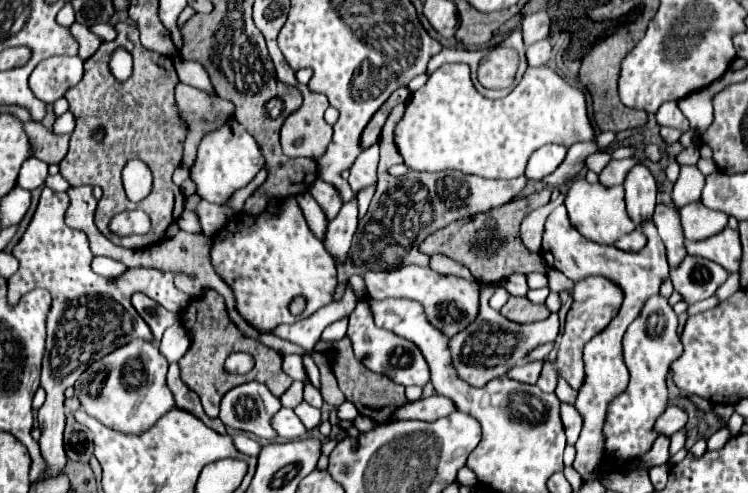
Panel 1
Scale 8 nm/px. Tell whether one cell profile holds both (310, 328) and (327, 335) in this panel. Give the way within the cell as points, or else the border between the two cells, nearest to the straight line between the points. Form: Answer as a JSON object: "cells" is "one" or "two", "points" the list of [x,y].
{"cells":"two","points":[[321,339],[322,332],[330,324],[333,324],[334,322],[336,322],[336,320],[339,320],[340,318],[345,318],[346,316],[349,316]]}

